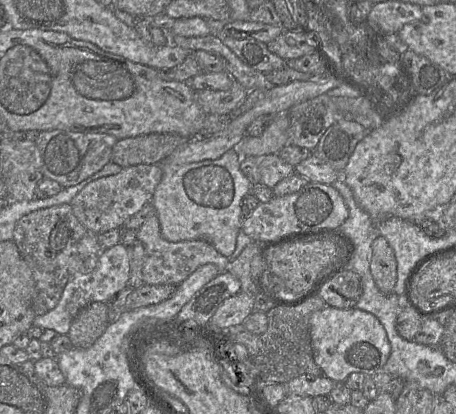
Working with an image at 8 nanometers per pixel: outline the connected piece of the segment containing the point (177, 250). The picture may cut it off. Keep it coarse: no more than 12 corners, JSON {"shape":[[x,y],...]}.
{"shape":[[157,215],[136,233],[145,285],[179,285],[229,259],[206,240],[169,242]]}

